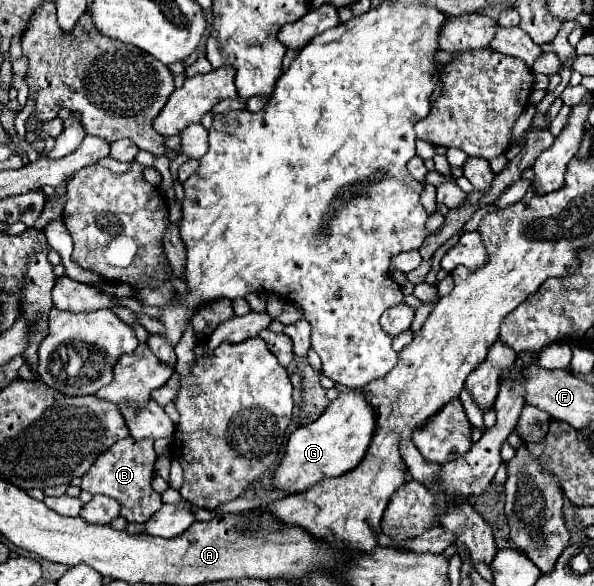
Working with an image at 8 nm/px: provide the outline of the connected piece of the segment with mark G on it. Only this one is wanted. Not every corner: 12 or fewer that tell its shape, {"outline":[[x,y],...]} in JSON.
{"outline":[[341,392],[287,440],[273,490],[301,494],[353,470],[375,410]]}

